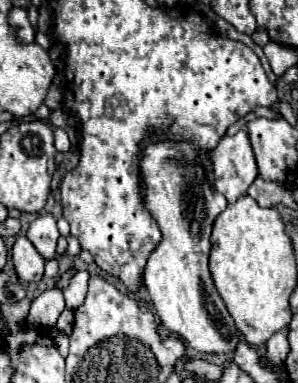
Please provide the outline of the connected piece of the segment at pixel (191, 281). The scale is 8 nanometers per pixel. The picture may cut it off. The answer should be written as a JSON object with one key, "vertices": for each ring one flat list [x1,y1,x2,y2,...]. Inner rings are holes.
{"vertices":[[150,143,144,149,140,167,144,179,144,203,162,231,162,241,152,251,144,269,144,285,152,297,156,313,170,333,176,333,196,351,232,355,240,343,240,331,226,311,208,269,210,231,228,201,204,179,200,153,190,143]]}

